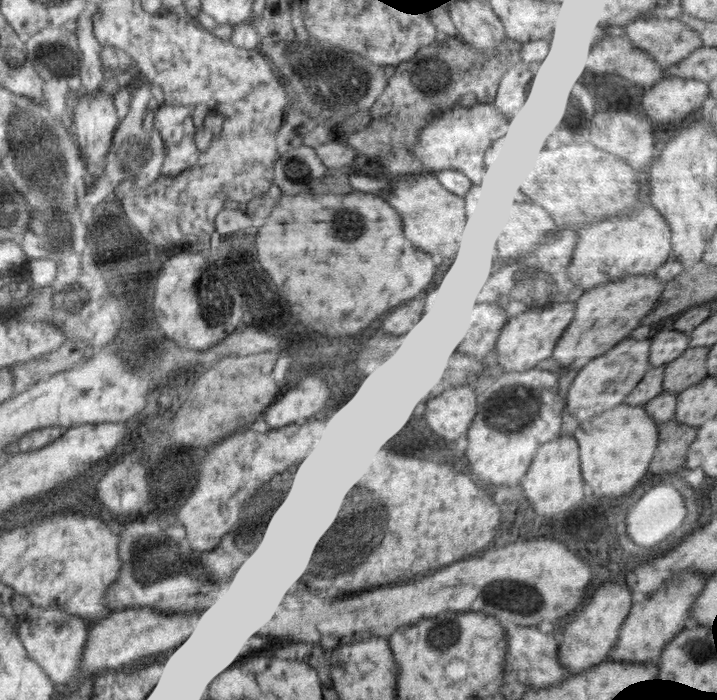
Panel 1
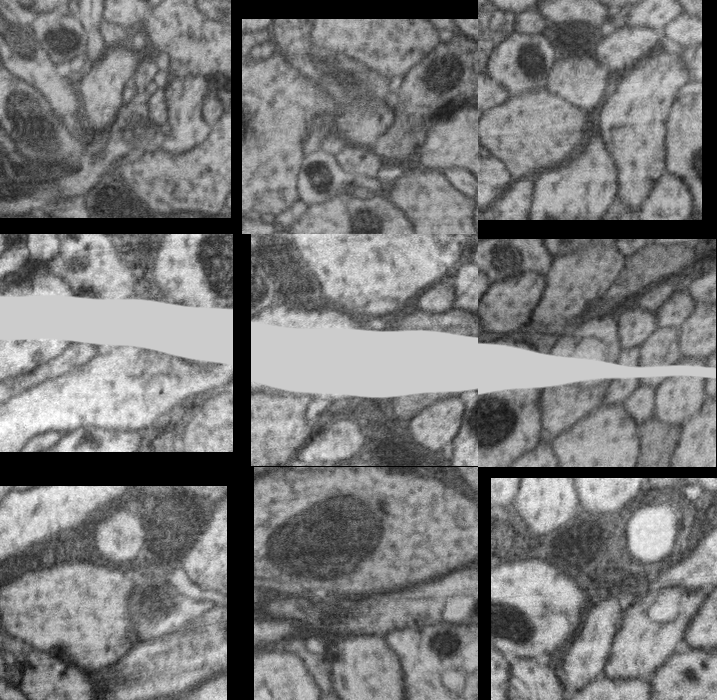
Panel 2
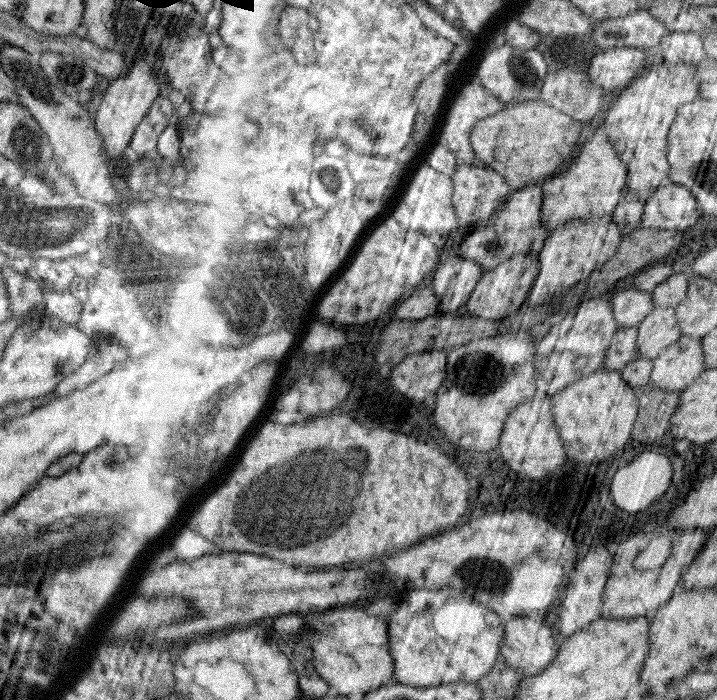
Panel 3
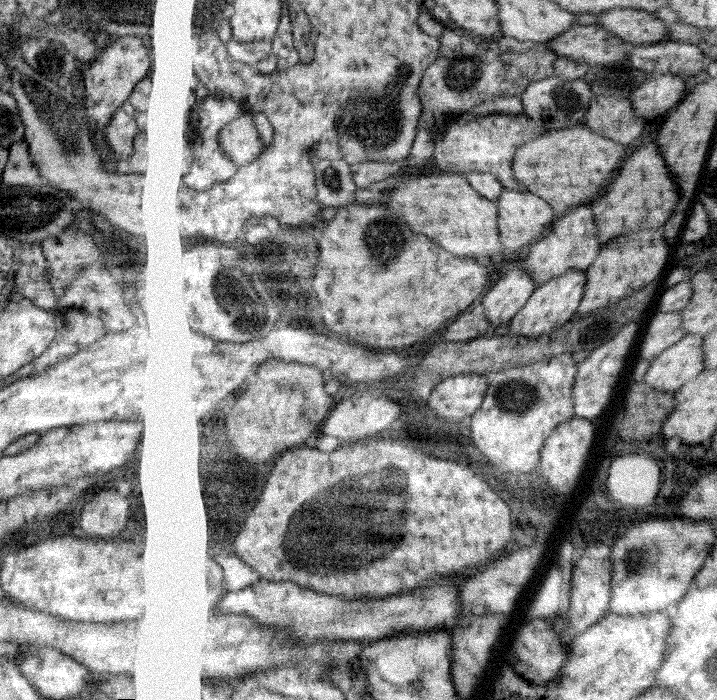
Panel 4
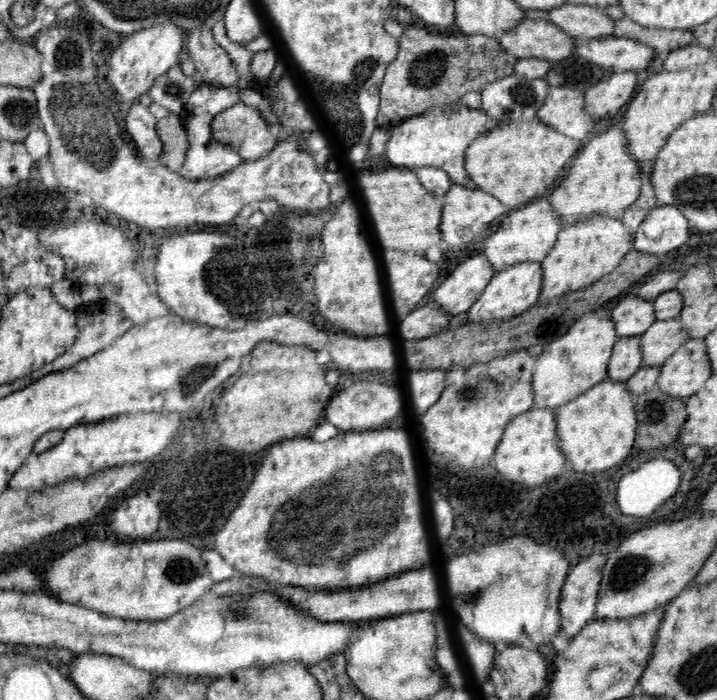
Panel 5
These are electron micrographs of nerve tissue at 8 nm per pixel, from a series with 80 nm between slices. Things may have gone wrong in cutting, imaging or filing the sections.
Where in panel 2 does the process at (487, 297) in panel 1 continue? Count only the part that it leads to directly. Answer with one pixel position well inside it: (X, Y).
(522, 247)

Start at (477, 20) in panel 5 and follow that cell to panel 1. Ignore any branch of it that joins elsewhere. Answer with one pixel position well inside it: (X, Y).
(524, 19)

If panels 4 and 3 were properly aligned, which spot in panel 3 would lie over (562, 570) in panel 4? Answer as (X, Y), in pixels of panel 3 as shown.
(567, 568)

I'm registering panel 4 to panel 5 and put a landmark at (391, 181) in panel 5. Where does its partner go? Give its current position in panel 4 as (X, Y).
(440, 180)

